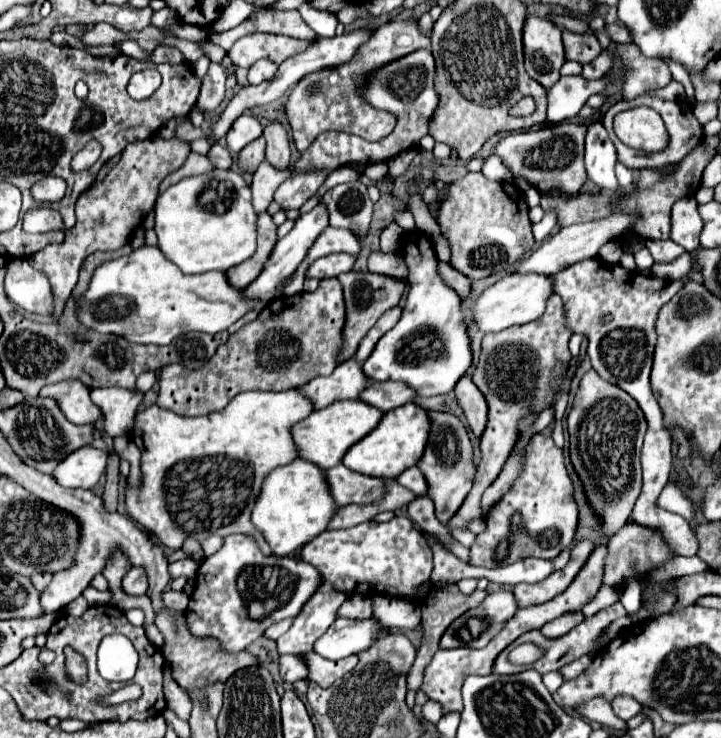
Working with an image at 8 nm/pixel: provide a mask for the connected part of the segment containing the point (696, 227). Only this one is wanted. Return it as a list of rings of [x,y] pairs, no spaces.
[[[689,194],[679,198],[671,212],[671,240],[681,244],[687,252],[695,252],[699,248],[699,234],[703,230],[703,220],[697,206],[699,202],[693,194]]]

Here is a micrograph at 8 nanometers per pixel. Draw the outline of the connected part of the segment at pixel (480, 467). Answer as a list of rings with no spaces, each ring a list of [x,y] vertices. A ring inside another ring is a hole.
[[[553,294],[541,318],[521,326],[511,326],[495,334],[487,334],[483,338],[483,352],[479,364],[473,370],[473,384],[479,386],[479,390],[483,392],[489,404],[489,422],[485,434],[481,436],[481,462],[477,464],[473,488],[463,500],[457,514],[447,522],[449,532],[453,528],[467,530],[467,524],[479,518],[483,490],[501,472],[501,466],[505,464],[505,458],[509,456],[509,450],[513,448],[513,442],[517,438],[519,418],[523,418],[533,410],[545,410],[553,404],[553,394],[547,392],[547,376],[555,360],[563,360],[563,362],[571,360],[567,348],[571,336],[573,330],[565,326],[563,300],[559,294]],[[517,346],[525,346],[525,348],[517,348]]]

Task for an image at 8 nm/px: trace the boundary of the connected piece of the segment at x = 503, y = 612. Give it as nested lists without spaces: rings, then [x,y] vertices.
[[[493,592],[481,606],[465,612],[441,638],[441,648],[483,648],[497,636],[517,612],[513,592]]]

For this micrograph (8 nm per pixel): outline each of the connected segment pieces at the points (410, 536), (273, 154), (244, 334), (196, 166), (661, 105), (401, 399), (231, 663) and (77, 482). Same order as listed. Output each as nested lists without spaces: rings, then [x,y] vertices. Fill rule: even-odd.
[[[395,516],[389,522],[371,520],[347,530],[325,530],[301,548],[301,560],[321,572],[323,586],[313,594],[293,626],[277,640],[279,654],[313,652],[313,644],[327,632],[337,610],[351,594],[369,594],[371,590],[371,594],[391,594],[409,600],[419,584],[429,580],[433,570],[431,546],[413,522],[403,516]]]
[[[273,120],[265,126],[263,136],[267,140],[267,162],[275,168],[287,168],[291,164],[291,148],[289,148],[289,132],[283,122]]]
[[[337,278],[321,280],[315,292],[301,292],[293,298],[277,298],[269,302],[269,312],[265,310],[251,324],[229,336],[225,344],[219,346],[215,356],[201,370],[187,370],[181,364],[169,364],[161,368],[159,374],[159,398],[157,404],[173,410],[181,416],[205,416],[211,412],[221,412],[235,394],[247,390],[289,390],[311,382],[317,376],[329,376],[337,362],[335,356],[341,348],[341,326],[345,320],[343,292]]]
[[[191,152],[189,158],[187,158],[187,162],[181,166],[181,170],[173,172],[171,176],[167,176],[167,178],[161,182],[161,186],[159,186],[159,194],[161,194],[165,188],[177,184],[177,182],[183,180],[183,178],[197,176],[197,174],[207,174],[207,172],[211,172],[211,170],[215,170],[215,166],[211,164],[211,160],[209,160],[207,156],[201,156],[201,154]]]
[[[639,96],[639,98],[629,100],[629,102],[617,102],[617,104],[613,104],[613,106],[605,112],[605,116],[603,116],[603,126],[605,126],[605,130],[609,132],[609,138],[613,140],[615,148],[617,148],[619,162],[625,164],[625,166],[629,166],[631,170],[641,170],[641,168],[665,168],[665,166],[677,164],[677,162],[681,162],[681,160],[703,140],[703,126],[697,122],[697,118],[693,116],[693,112],[691,112],[691,108],[689,108],[687,102],[665,102],[665,100],[659,100],[659,98],[647,98],[647,96]],[[635,106],[649,106],[649,108],[653,108],[653,110],[663,118],[663,122],[665,122],[665,126],[667,126],[667,132],[669,132],[669,138],[671,138],[669,144],[667,144],[667,148],[665,148],[663,152],[647,154],[647,152],[641,152],[641,150],[623,146],[623,142],[615,136],[615,132],[613,132],[613,118],[615,118],[615,114],[619,114],[619,112],[623,112],[623,110],[629,110],[629,108],[635,108]]]
[[[395,380],[369,382],[369,386],[365,388],[365,392],[361,392],[359,398],[369,402],[375,408],[387,412],[387,410],[413,402],[417,398],[417,392],[411,390],[411,386],[407,386],[403,382],[395,382]]]
[[[163,608],[155,616],[155,626],[163,634],[164,644],[162,653],[165,654],[165,660],[169,664],[173,664],[173,678],[185,690],[191,690],[193,686],[201,686],[201,682],[215,682],[217,678],[221,678],[225,682],[235,670],[247,668],[247,666],[253,666],[253,664],[259,662],[247,650],[241,650],[237,654],[225,652],[225,650],[221,650],[221,644],[215,638],[197,638],[197,636],[193,636],[191,630],[189,630],[189,626],[187,626],[185,612],[177,612],[177,610]]]
[[[85,446],[57,466],[53,472],[57,482],[61,486],[69,488],[93,488],[99,478],[103,476],[103,450],[97,450],[93,446]]]

